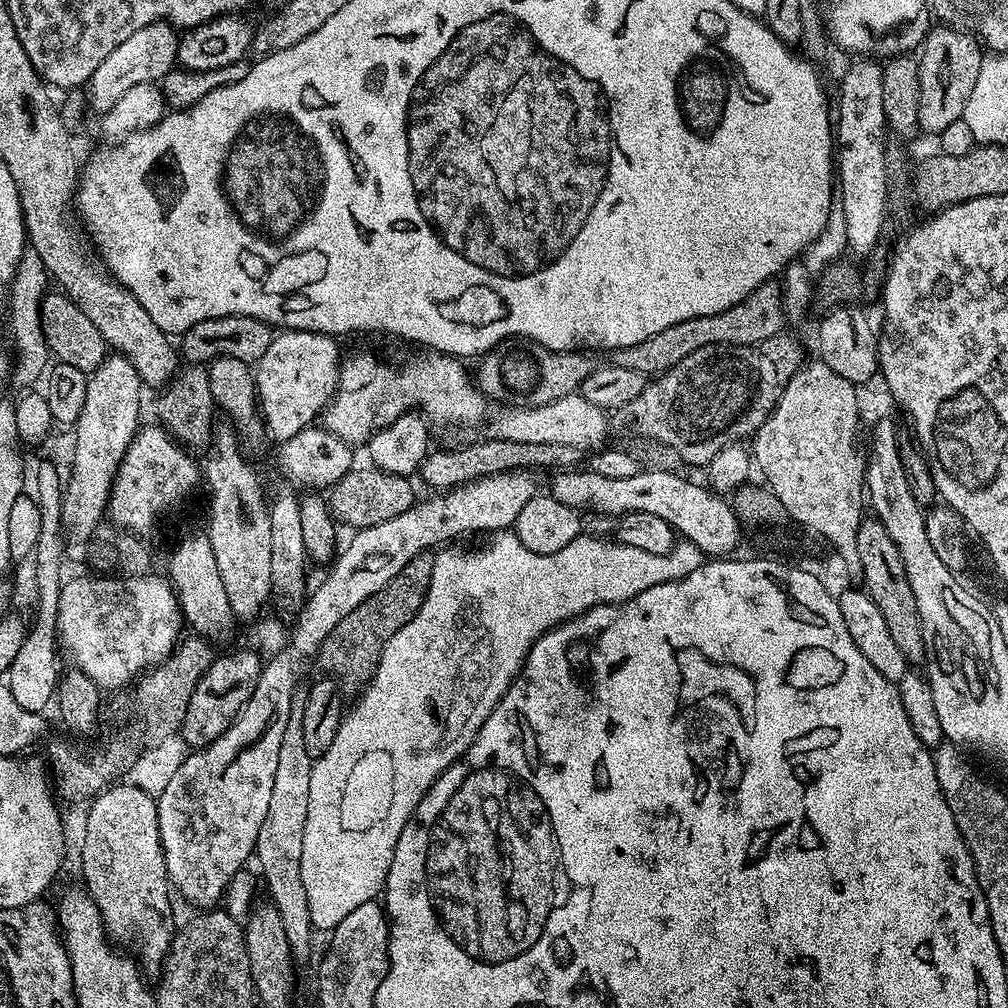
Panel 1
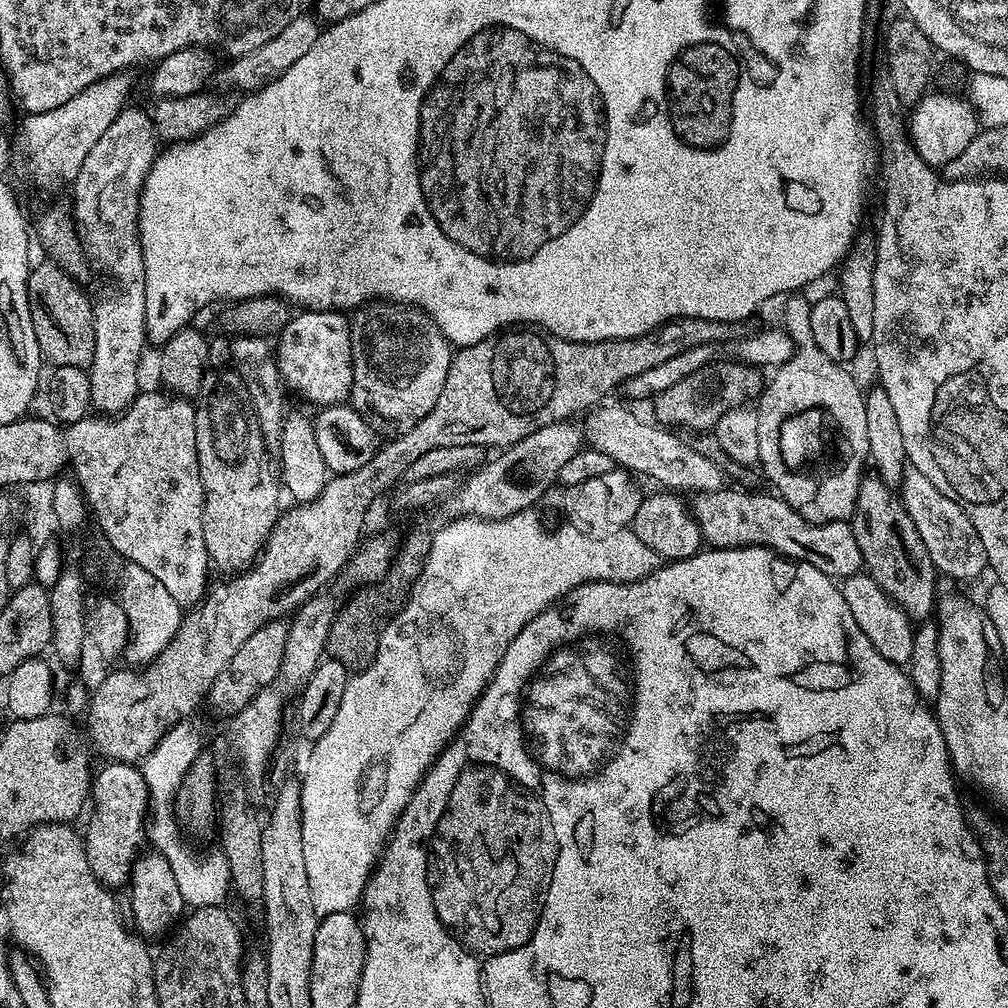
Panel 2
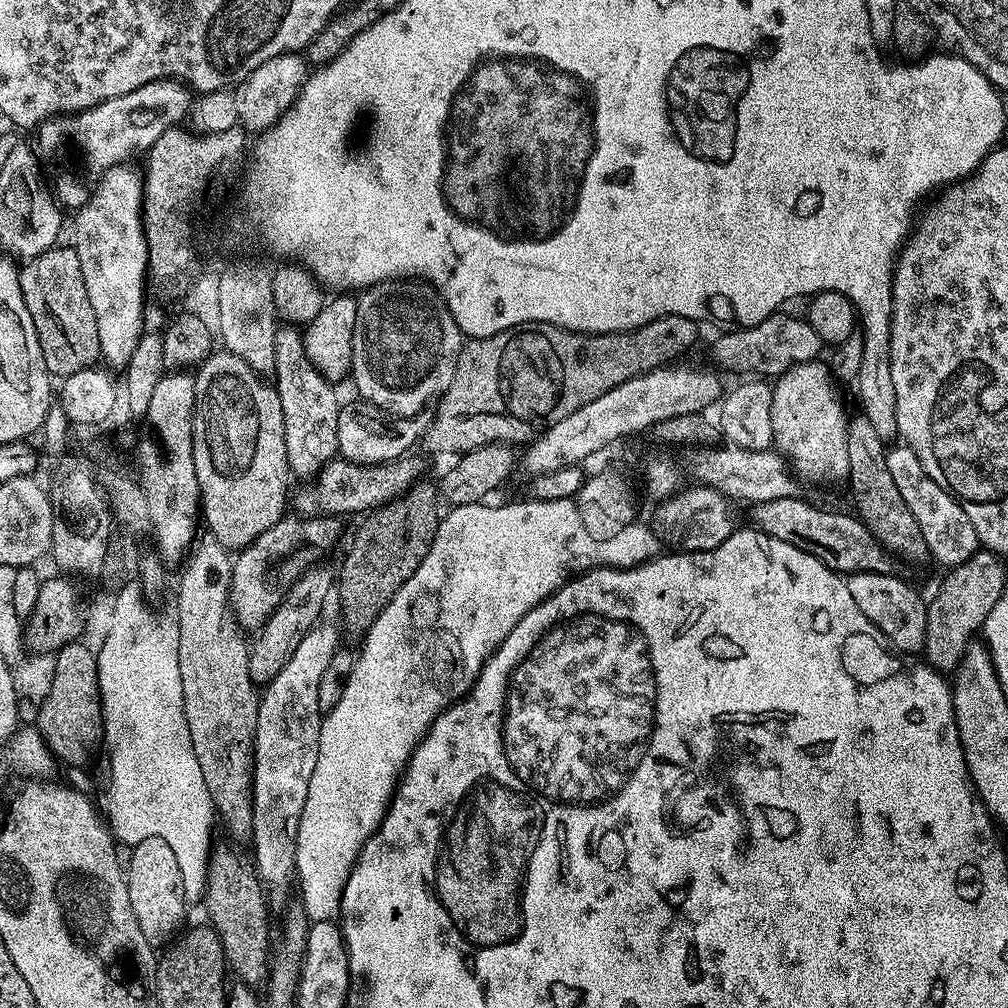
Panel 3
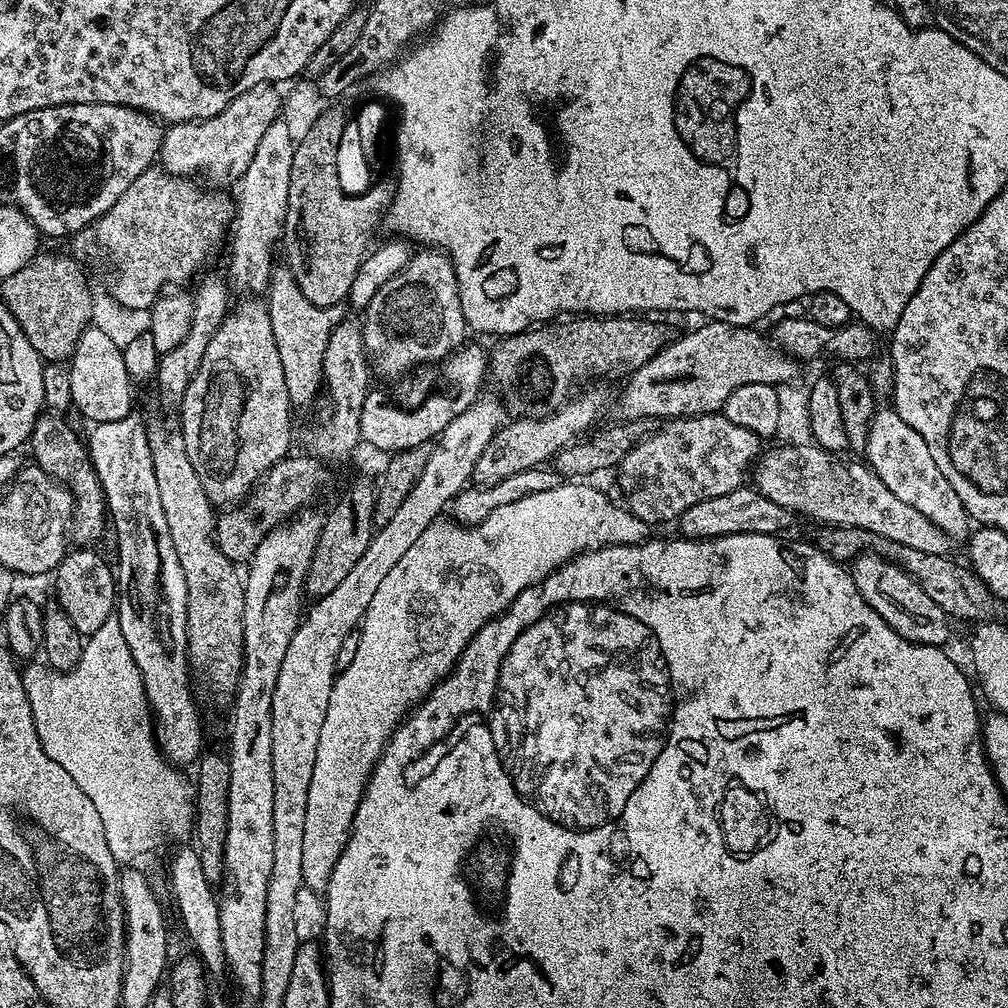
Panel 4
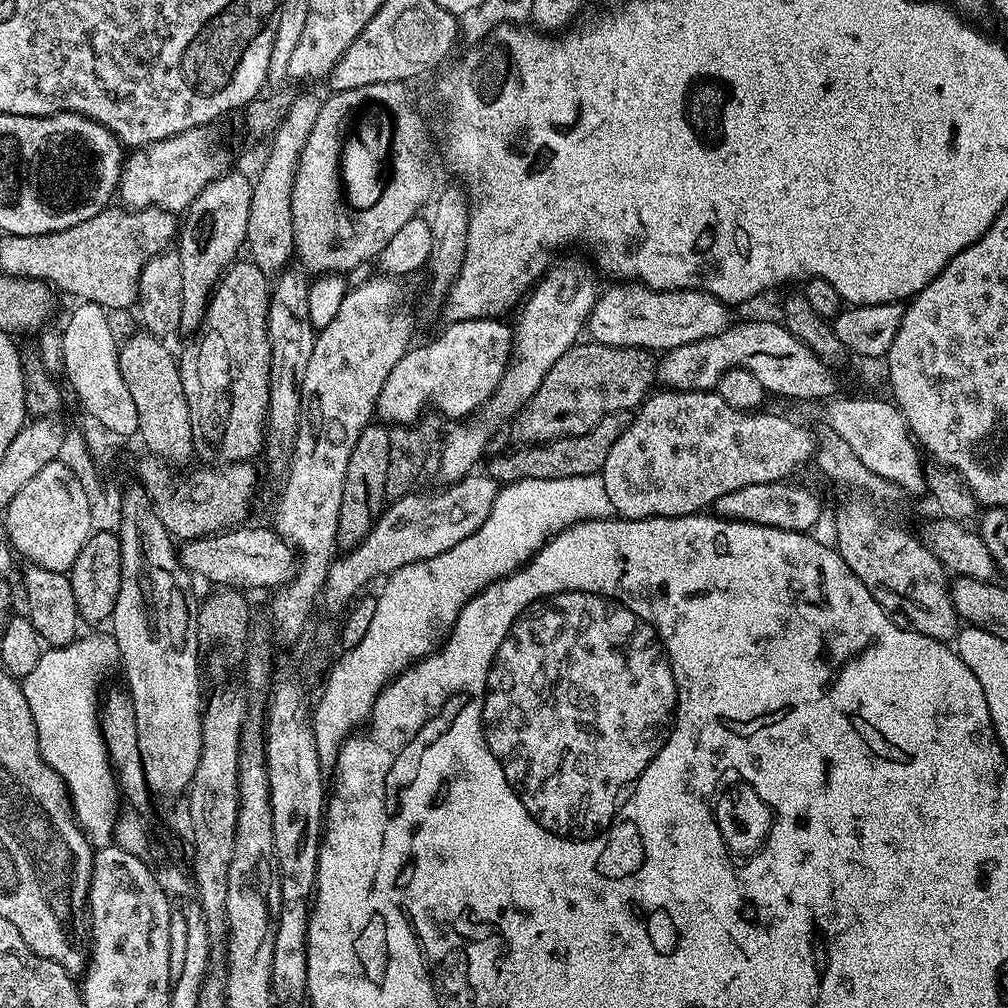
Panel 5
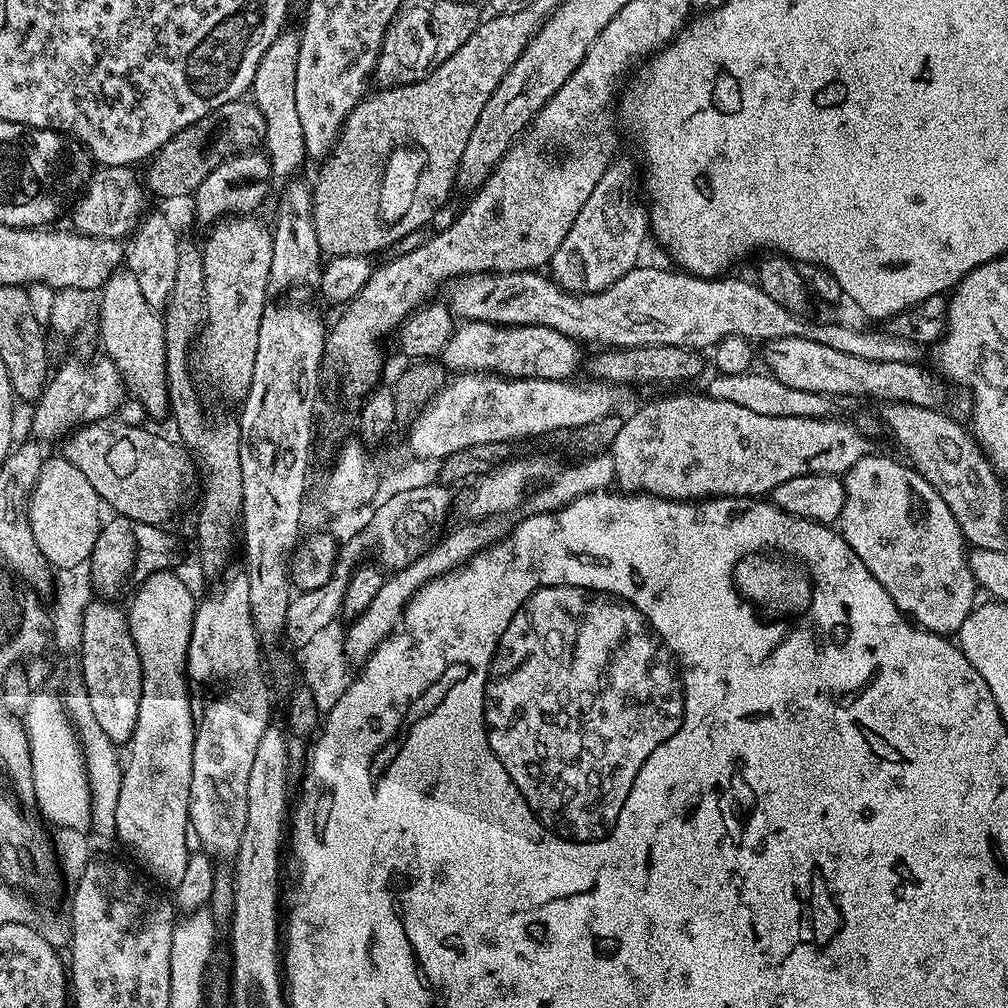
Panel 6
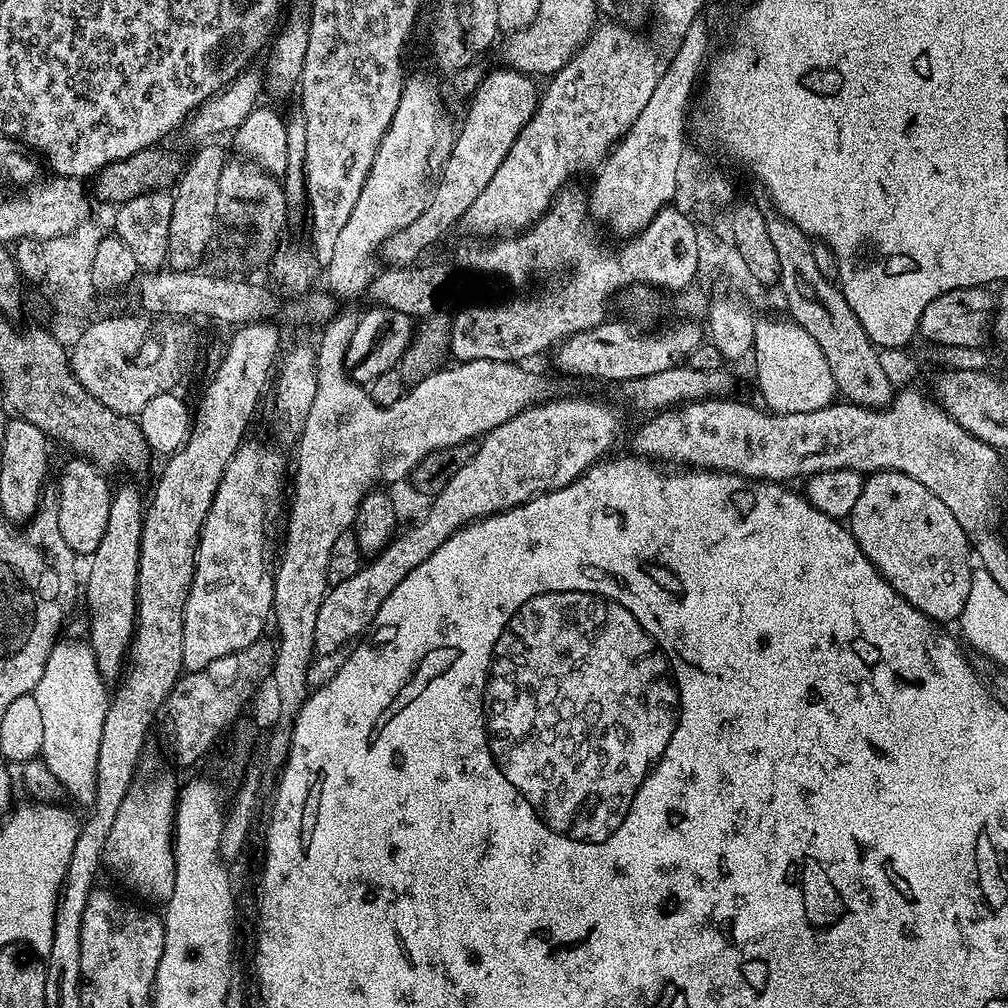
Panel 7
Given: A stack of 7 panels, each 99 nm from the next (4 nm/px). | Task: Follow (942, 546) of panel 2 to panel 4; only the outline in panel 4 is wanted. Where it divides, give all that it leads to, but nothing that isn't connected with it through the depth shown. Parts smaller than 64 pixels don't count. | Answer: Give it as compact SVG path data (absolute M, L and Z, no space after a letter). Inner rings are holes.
M894 408L877 409L868 427L864 451L868 454L866 460L869 467L902 502L925 515L950 540L962 542L968 538L972 524L961 498L955 493L954 486L946 481L942 470L938 469L925 439L912 426L907 425Z

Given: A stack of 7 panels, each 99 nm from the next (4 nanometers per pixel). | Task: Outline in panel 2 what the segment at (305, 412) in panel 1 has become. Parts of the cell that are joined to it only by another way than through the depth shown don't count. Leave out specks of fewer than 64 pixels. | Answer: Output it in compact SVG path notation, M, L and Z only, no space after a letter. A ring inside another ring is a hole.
M304 310L296 315L276 338L274 351L280 379L289 391L294 390L317 407L345 403L351 397L353 384L349 319L340 312Z

